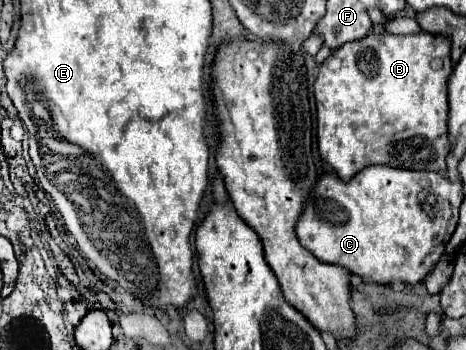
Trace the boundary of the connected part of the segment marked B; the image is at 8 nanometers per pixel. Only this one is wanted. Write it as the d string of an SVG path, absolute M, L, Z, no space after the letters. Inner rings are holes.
M428 32L412 36L368 34L358 42L342 44L322 62L314 82L314 98L318 110L318 152L322 160L328 162L344 182L372 164L424 170L432 158L432 170L444 170L448 154L446 80L450 72L450 40L446 36L434 36ZM434 58L444 62L440 70L430 66Z

